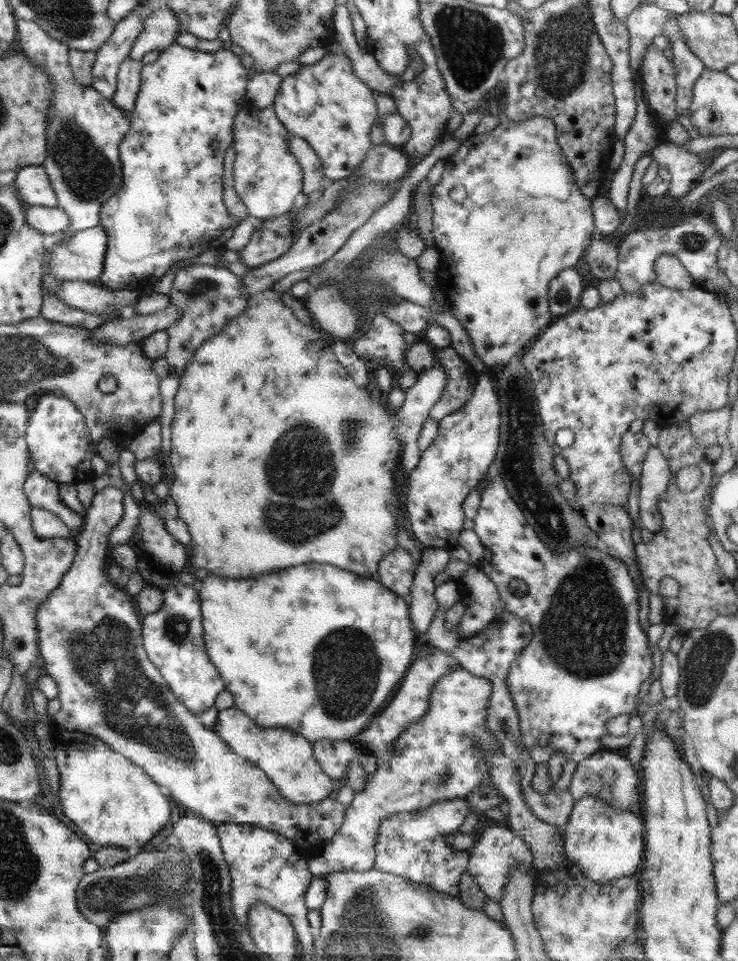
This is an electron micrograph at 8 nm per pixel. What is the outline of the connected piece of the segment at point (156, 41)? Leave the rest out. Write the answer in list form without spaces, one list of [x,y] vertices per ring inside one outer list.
[[[155,8],[151,14],[143,18],[143,25],[145,27],[138,35],[129,54],[132,60],[141,61],[142,57],[152,50],[162,52],[175,43],[180,31],[185,31],[171,8]]]

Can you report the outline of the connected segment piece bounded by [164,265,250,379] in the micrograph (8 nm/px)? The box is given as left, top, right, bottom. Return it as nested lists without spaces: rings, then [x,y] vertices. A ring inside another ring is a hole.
[[[184,265],[174,275],[172,288],[167,295],[170,303],[176,305],[181,313],[175,324],[166,330],[169,341],[164,358],[169,366],[168,374],[179,379],[191,361],[193,352],[202,342],[219,333],[228,321],[243,313],[250,294],[245,292],[241,277],[234,275],[226,267]]]

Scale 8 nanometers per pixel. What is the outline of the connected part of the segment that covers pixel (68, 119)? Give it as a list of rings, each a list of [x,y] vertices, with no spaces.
[[[17,19],[16,28],[20,50],[35,64],[43,66],[45,72],[53,84],[52,108],[48,114],[48,148],[46,160],[42,165],[48,174],[50,184],[56,193],[58,208],[62,209],[69,218],[69,228],[64,230],[62,236],[54,237],[58,244],[72,240],[74,234],[80,230],[86,230],[99,224],[100,209],[104,202],[114,197],[124,180],[124,168],[120,161],[119,148],[124,142],[128,130],[130,130],[130,118],[132,112],[122,111],[110,99],[104,99],[102,95],[91,86],[79,85],[73,77],[73,70],[69,65],[69,46],[52,38],[46,30],[42,30],[35,22]]]

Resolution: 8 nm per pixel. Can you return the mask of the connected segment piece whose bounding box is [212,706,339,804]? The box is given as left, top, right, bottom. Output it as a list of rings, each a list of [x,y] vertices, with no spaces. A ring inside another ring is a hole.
[[[235,706],[219,712],[212,730],[226,743],[232,752],[261,768],[278,792],[294,804],[310,804],[332,796],[338,781],[328,776],[313,755],[313,743],[296,732],[280,727],[260,727]]]

